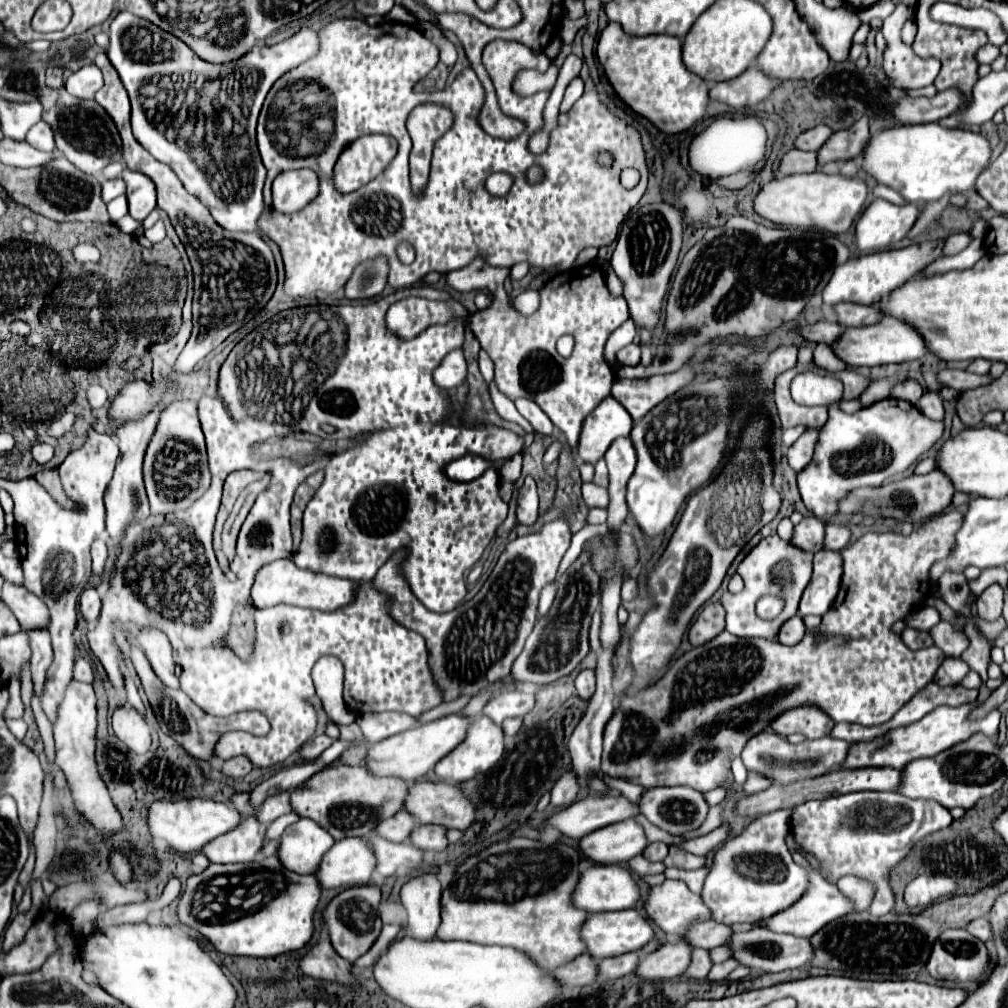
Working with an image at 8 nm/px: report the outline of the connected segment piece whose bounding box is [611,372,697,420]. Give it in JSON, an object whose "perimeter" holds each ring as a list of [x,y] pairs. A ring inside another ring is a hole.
{"perimeter":[[[671,372],[663,376],[651,376],[641,380],[615,380],[611,396],[625,406],[633,420],[643,418],[655,404],[681,390],[685,384],[695,380],[697,372]]]}

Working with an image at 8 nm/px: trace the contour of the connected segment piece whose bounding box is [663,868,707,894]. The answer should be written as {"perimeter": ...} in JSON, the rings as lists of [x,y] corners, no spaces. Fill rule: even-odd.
{"perimeter":[[[667,868],[665,872],[665,878],[677,878],[677,880],[683,880],[693,892],[701,892],[701,886],[703,886],[703,880],[707,876],[707,868],[699,868],[699,870],[677,870],[677,868]]]}

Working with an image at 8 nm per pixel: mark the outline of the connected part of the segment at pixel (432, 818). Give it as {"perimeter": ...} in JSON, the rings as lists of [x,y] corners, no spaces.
{"perimeter":[[[409,782],[403,808],[411,812],[419,824],[443,824],[445,828],[465,830],[475,820],[475,806],[455,784],[447,782]]]}

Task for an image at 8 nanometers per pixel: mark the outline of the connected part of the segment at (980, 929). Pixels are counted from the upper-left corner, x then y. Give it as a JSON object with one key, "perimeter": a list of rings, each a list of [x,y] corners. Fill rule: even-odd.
{"perimeter":[[[979,918],[979,920],[971,920],[971,924],[967,924],[967,928],[965,928],[969,934],[973,934],[975,938],[979,938],[979,940],[991,940],[991,928],[989,928],[989,922],[987,922],[987,918]]]}

